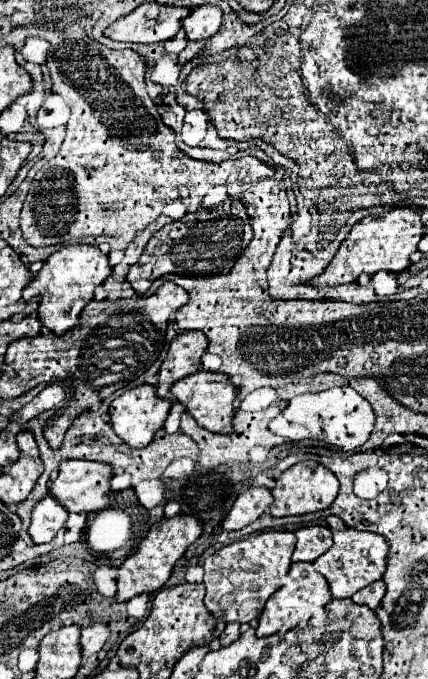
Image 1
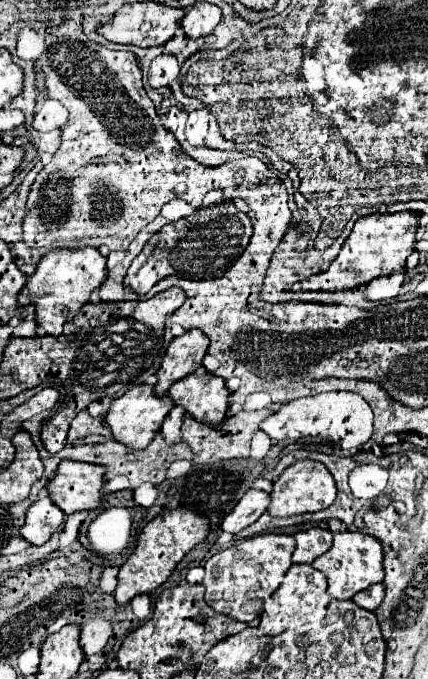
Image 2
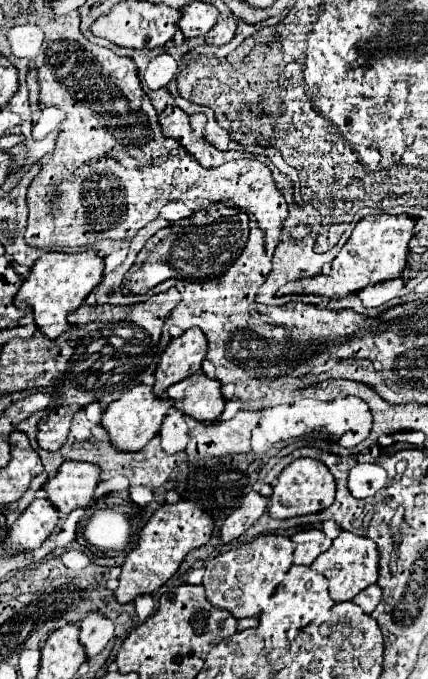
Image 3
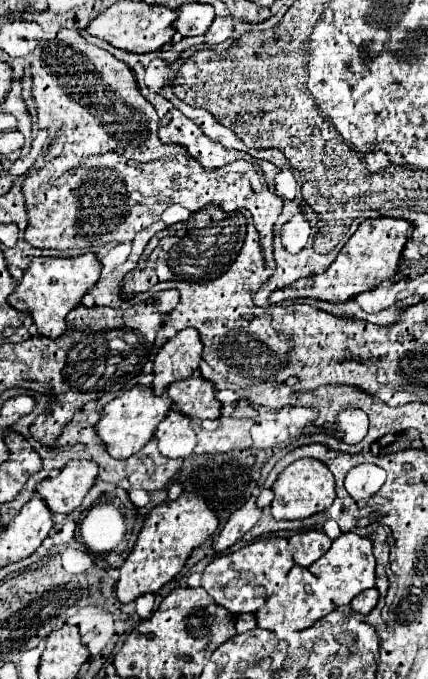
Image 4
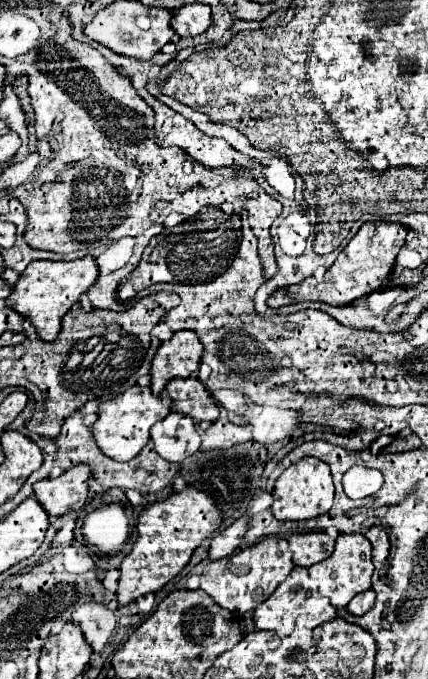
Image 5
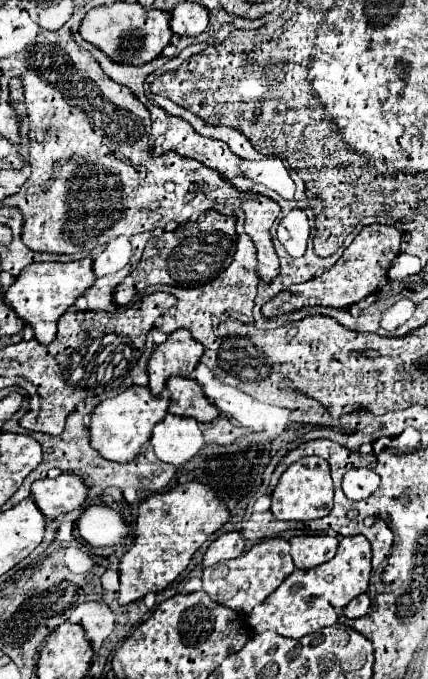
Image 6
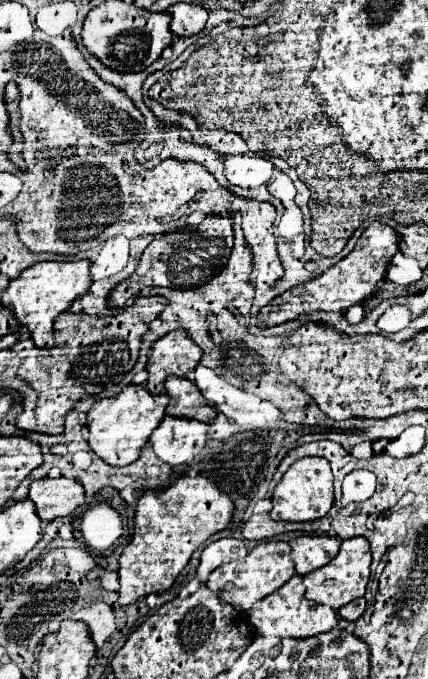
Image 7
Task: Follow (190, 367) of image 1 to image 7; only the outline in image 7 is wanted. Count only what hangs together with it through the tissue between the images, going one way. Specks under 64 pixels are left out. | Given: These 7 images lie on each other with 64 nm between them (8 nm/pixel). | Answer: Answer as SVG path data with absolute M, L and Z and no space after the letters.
M178 328L162 336L148 358L146 370L150 374L146 388L152 394L160 394L164 388L164 380L168 376L186 378L202 358L200 346L186 334L186 330Z

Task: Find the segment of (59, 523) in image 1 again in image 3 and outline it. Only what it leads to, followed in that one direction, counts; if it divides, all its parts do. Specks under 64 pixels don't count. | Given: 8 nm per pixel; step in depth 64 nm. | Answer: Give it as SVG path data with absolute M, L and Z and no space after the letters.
M34 500L16 520L16 524L10 530L8 540L4 542L4 548L10 550L34 550L42 546L42 542L52 534L52 530L58 524L58 510L46 500Z

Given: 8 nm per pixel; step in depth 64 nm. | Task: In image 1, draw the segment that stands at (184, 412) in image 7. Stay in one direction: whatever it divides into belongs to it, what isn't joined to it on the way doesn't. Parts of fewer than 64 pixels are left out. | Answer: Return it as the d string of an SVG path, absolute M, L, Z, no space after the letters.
M198 370L196 374L178 380L172 386L172 394L176 396L178 402L186 406L186 410L192 414L192 418L206 430L210 432L220 432L220 434L232 434L232 420L236 414L234 400L236 400L236 386L230 382L230 376L222 372L206 372Z

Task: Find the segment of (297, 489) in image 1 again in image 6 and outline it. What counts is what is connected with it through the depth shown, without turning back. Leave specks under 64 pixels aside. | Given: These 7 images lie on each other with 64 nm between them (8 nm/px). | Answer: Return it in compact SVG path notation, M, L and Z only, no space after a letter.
M318 456L300 458L280 476L278 486L272 492L270 512L276 516L276 520L316 520L332 510L332 496L334 488L328 462Z

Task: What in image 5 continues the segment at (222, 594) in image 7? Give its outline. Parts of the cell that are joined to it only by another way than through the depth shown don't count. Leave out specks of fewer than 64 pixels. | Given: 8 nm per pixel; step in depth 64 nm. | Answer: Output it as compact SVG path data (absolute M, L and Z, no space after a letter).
M266 536L258 544L248 546L238 554L208 562L202 572L200 588L208 592L216 604L234 614L254 612L256 606L262 604L276 590L276 586L292 572L292 568L294 562L292 552L288 550L288 542L284 538Z

